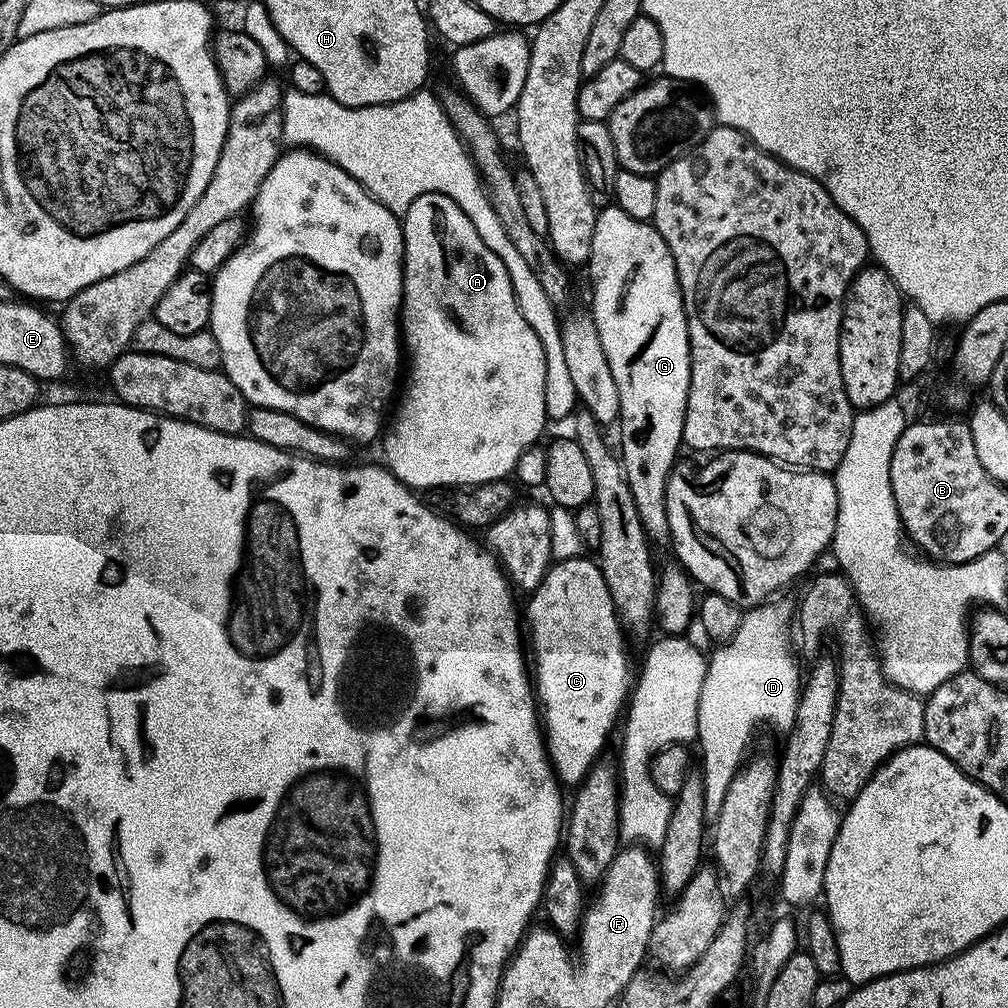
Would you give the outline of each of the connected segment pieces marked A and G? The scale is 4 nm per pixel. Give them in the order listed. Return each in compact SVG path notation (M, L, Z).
M427 192L414 202L410 202L408 213L402 218L404 230L404 295L402 297L402 344L406 349L406 376L408 385L403 385L402 395L395 405L396 417L391 417L392 432L385 431L384 460L388 471L409 488L421 490L439 490L445 486L461 484L485 484L491 480L505 479L515 469L518 454L541 438L540 431L546 425L544 414L544 387L546 386L546 358L542 354L542 342L538 342L538 334L530 330L530 322L522 318L522 310L518 310L518 302L514 298L514 286L502 258L482 242L478 230L474 230L474 222L446 194Z
M609 206L599 209L596 217L592 257L588 260L586 271L592 275L590 311L596 319L602 350L606 350L606 362L610 362L610 374L614 374L620 395L618 455L634 494L644 531L653 545L667 545L672 535L670 522L666 518L666 486L678 463L676 444L678 448L678 442L684 439L684 415L690 386L688 319L684 313L684 299L676 277L674 258L651 223L630 218L630 214L622 209Z

